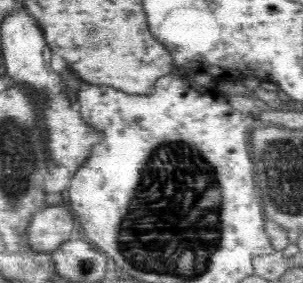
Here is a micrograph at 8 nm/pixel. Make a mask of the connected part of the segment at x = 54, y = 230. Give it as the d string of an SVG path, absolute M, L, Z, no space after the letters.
M47 205L32 215L28 225L28 242L32 250L53 252L61 243L71 240L75 216L66 205Z

